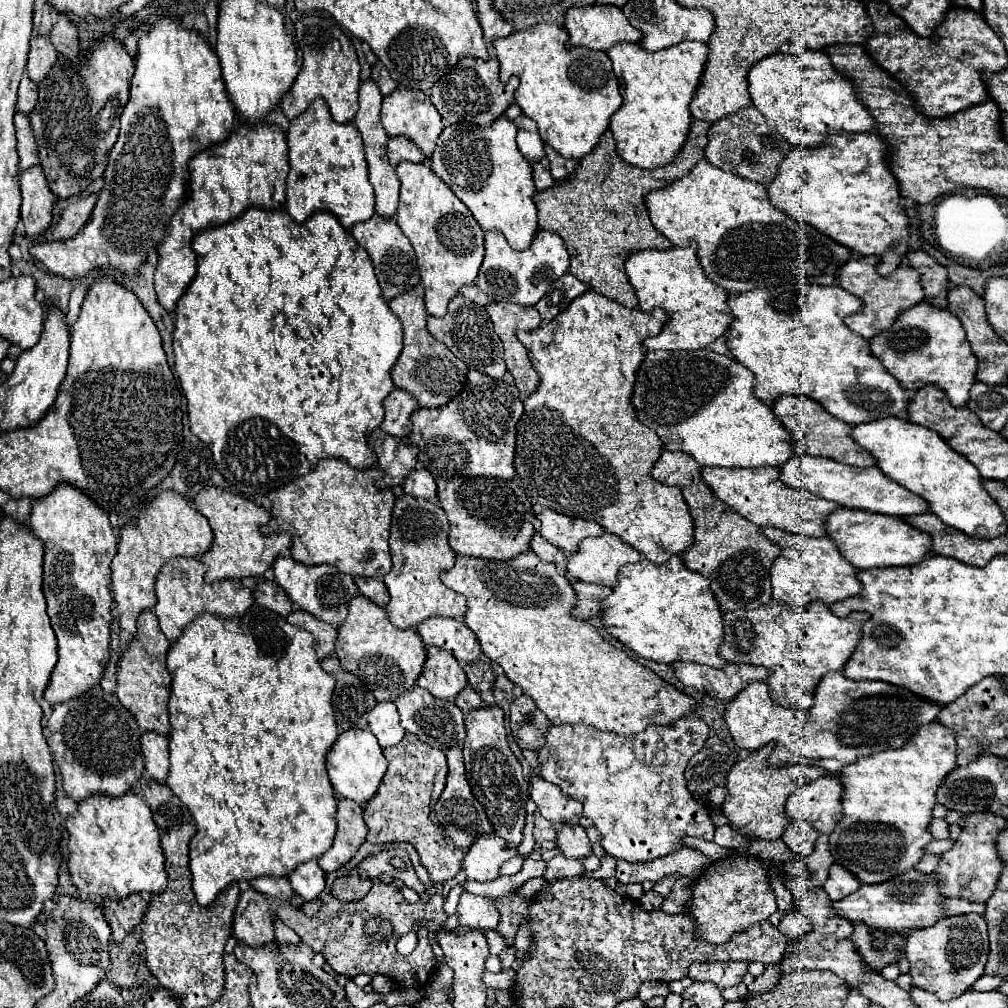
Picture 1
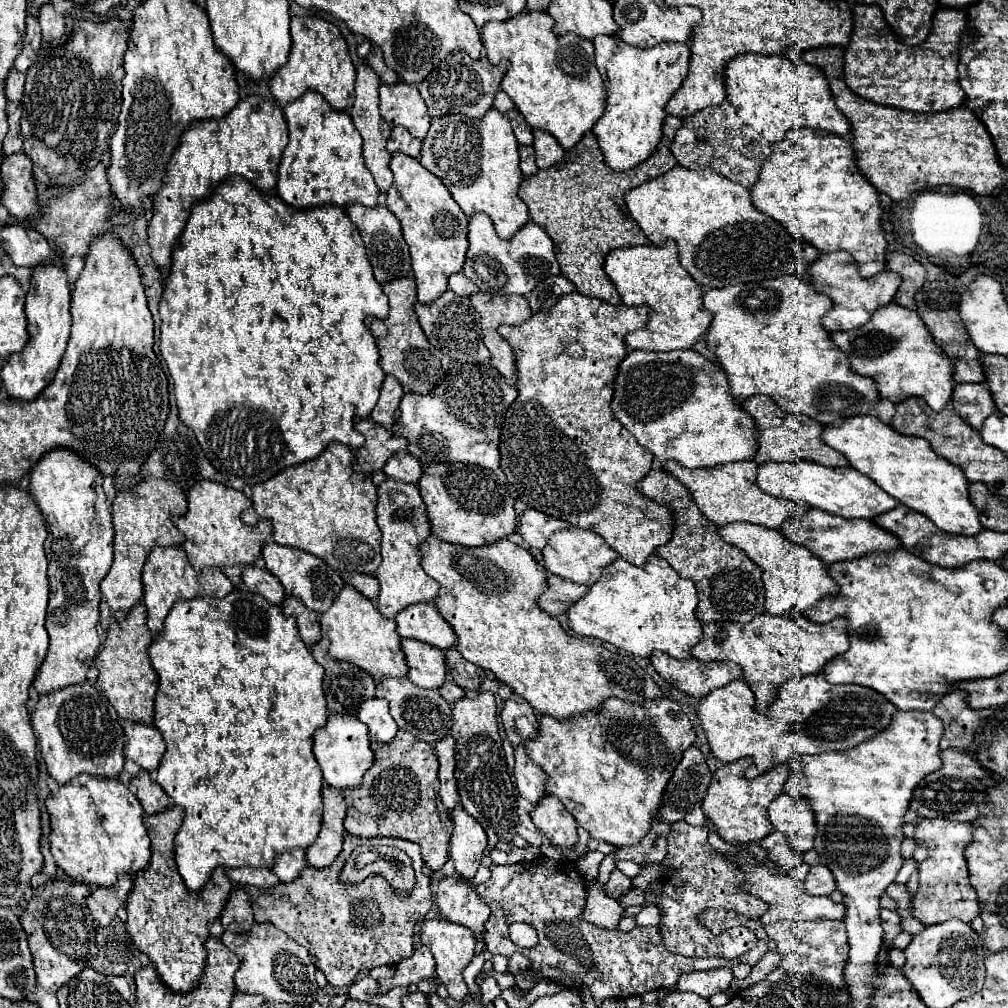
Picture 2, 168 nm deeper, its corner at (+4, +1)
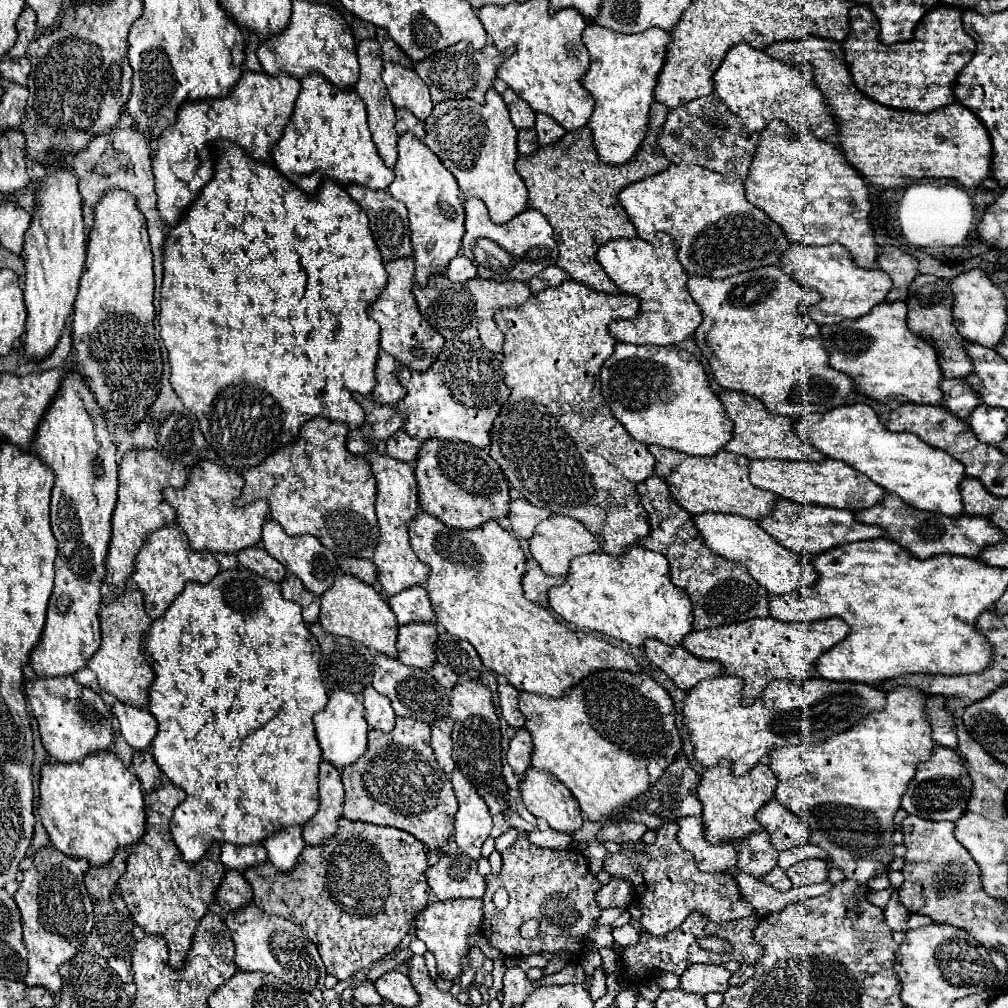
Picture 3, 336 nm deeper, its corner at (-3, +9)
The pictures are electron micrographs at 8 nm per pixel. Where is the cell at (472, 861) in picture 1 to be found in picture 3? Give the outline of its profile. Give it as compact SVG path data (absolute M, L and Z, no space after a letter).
M458 768L450 774L450 780L458 798L458 812L454 816L454 840L464 854L478 860L482 844L492 830L490 810Z

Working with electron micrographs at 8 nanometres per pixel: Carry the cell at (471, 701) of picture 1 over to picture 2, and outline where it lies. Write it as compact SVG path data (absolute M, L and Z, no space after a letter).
M447 680L447 682L439 688L439 694L441 694L449 704L453 704L453 702L457 702L459 698L465 696L465 690L459 688L457 684L451 684L451 680Z

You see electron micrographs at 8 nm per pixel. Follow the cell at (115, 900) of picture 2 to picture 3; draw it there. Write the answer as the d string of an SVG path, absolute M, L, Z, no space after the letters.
M120 848L120 850L116 850L112 862L108 862L104 866L88 868L88 874L84 874L84 884L86 884L88 894L94 900L104 900L110 896L110 892L118 884L118 878L124 874L126 856L128 856L126 848Z

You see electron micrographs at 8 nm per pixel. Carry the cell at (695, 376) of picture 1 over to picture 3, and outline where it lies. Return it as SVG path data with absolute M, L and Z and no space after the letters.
M618 344L612 356L604 360L604 366L600 366L600 394L608 402L612 416L632 438L646 446L658 444L692 456L710 456L720 452L732 438L732 422L728 420L722 402L712 392L702 364L686 350L676 350L674 346Z

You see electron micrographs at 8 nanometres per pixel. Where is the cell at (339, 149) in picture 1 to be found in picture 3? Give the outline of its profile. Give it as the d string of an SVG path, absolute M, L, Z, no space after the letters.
M312 72L306 74L300 80L302 88L300 94L296 98L296 106L294 106L294 114L290 118L290 122L284 126L282 130L282 138L274 144L272 148L272 158L274 158L274 166L296 186L300 186L304 192L314 192L320 182L324 178L336 180L338 184L362 184L368 186L372 190L386 190L392 180L394 180L394 172L390 168L386 168L384 160L380 158L368 124L366 124L366 106L362 102L362 98L356 94L356 90L342 90L338 86L332 86L322 74Z

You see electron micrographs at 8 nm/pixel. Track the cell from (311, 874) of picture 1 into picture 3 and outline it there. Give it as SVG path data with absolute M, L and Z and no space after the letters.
M300 826L278 830L276 834L272 834L272 838L264 840L262 844L264 844L272 864L280 870L292 870L296 864L296 858L300 856L300 852L306 846L302 840Z

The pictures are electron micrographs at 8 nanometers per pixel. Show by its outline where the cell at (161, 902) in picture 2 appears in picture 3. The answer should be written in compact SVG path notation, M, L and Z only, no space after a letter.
M164 784L144 794L146 832L140 842L130 846L132 852L126 858L126 872L118 880L118 888L134 922L146 934L158 934L166 940L170 950L170 966L176 970L184 966L184 958L190 950L196 926L208 912L208 904L212 902L224 876L220 848L208 848L198 864L186 864L180 850L176 848L168 824L172 818L172 808L176 808L184 796L184 790L174 784Z

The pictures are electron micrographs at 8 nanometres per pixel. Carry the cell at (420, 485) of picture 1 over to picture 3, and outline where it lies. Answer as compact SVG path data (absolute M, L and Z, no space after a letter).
M400 430L386 440L386 454L400 462L414 464L416 456L418 456L420 442L422 442L420 438L410 438L408 434L404 434L404 430Z

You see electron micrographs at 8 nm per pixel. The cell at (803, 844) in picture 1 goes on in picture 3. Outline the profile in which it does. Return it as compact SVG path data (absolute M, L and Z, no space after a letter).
M764 830L754 832L738 842L738 866L746 874L768 874L776 866L776 860L778 850L770 844L770 838Z

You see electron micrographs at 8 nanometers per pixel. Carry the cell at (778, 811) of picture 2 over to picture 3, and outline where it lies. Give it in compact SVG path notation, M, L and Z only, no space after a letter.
M774 800L766 802L766 806L756 812L756 820L770 834L770 842L776 850L804 846L808 840L808 828L798 822L798 818L790 810Z

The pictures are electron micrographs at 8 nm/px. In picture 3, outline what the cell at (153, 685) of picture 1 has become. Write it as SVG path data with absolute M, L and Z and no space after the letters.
M124 590L112 604L106 604L98 612L102 624L102 644L96 654L88 660L88 668L96 674L98 684L104 692L112 694L116 700L124 704L132 704L136 708L148 706L148 688L154 678L154 670L144 660L142 654L142 638L148 632L152 620L144 612L144 602L140 590Z

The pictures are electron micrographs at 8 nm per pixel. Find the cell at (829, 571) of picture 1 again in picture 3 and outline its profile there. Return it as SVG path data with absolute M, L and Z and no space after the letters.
M698 514L694 516L694 526L698 534L704 538L704 546L708 546L714 554L720 554L722 558L742 564L748 568L752 578L760 586L764 586L770 594L786 594L792 592L798 586L808 586L816 580L814 570L800 560L800 554L790 552L788 548L780 546L772 536L768 536L756 520L746 520L742 516L730 516L730 514Z

